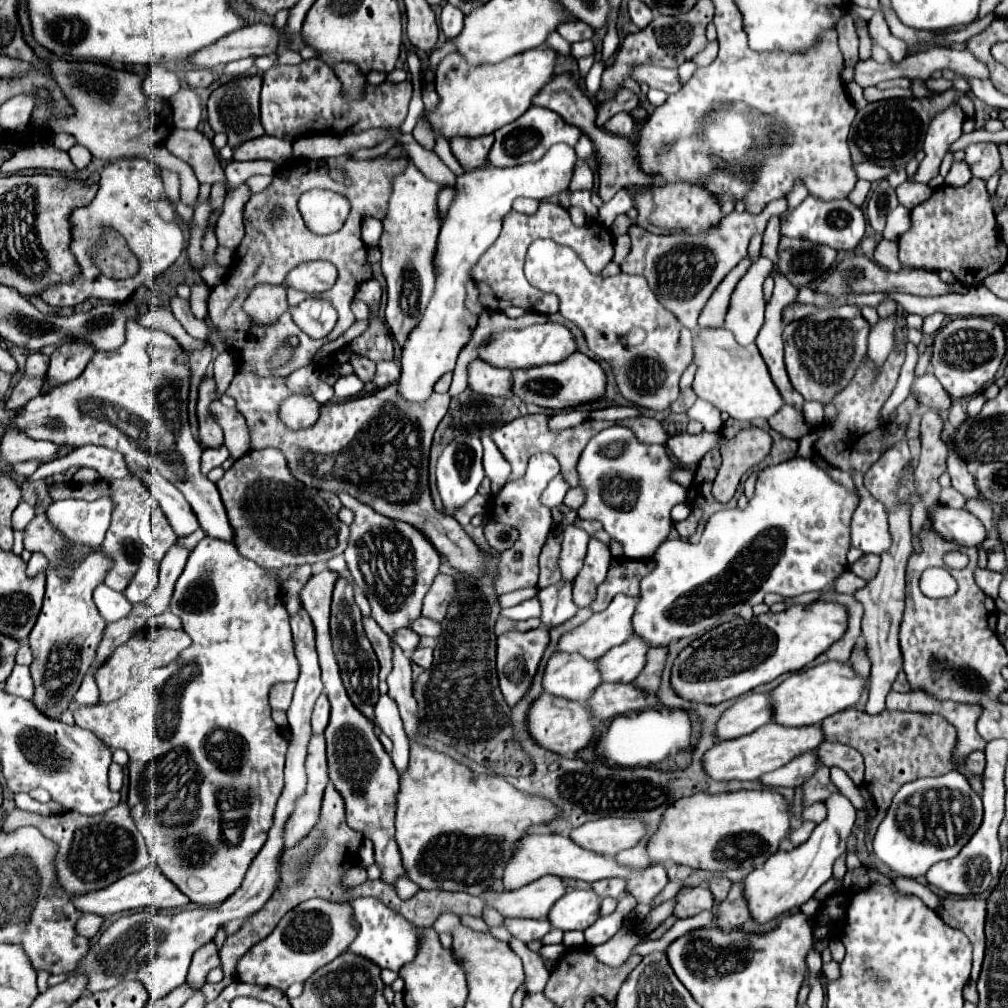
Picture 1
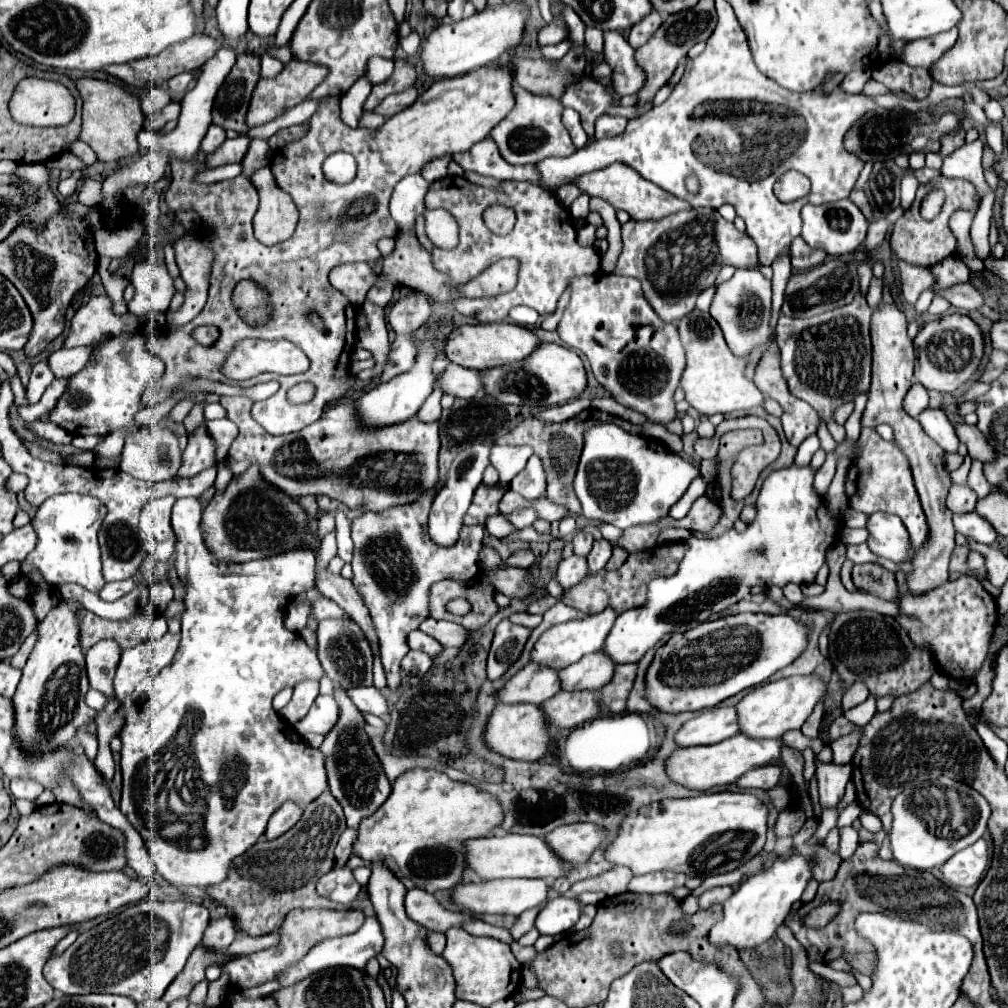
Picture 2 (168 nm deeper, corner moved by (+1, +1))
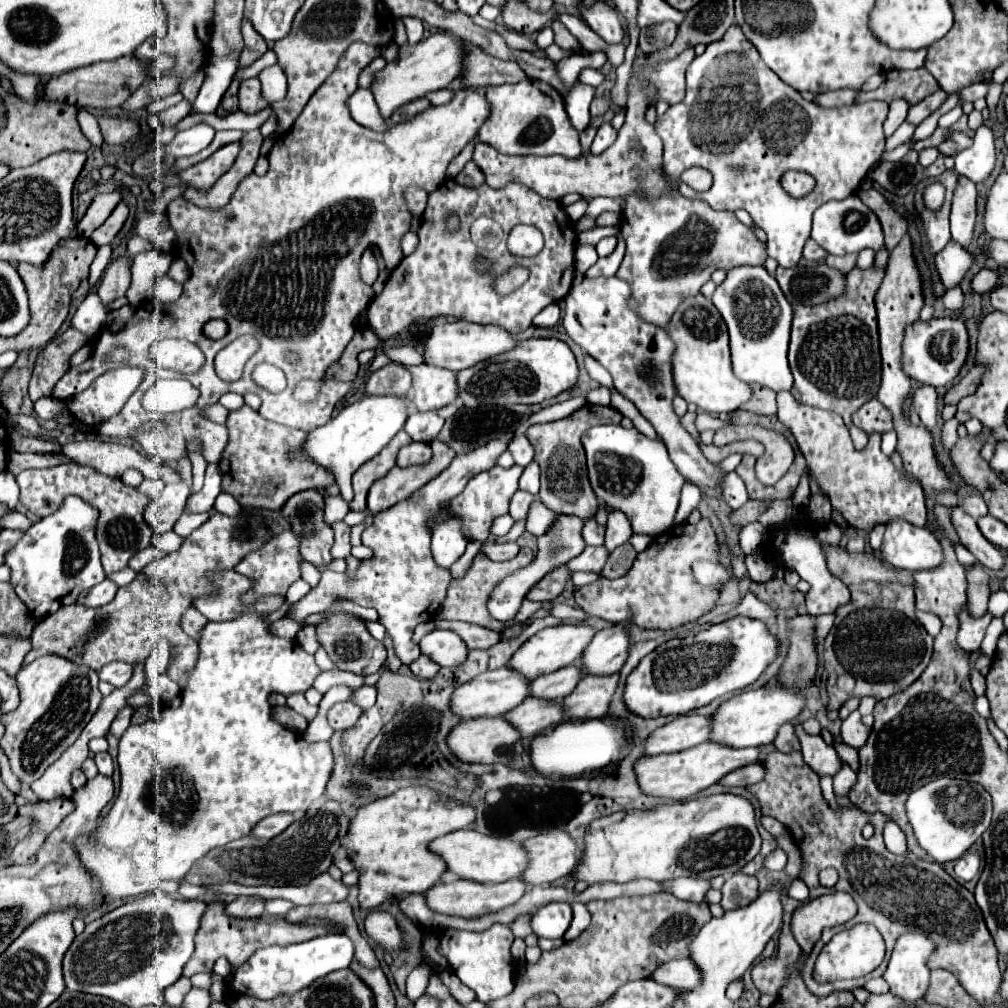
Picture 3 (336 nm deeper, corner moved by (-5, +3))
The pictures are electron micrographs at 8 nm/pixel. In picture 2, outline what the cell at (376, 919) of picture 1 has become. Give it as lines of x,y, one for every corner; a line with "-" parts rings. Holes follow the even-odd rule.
366,916
362,928
350,936
344,936
344,938
330,938
328,942
320,942
320,946
316,946
312,950
312,954
306,954
302,958
302,962
298,962
296,966
292,966
292,970
284,972
278,982
282,986
292,986
294,982
300,982
302,978
306,978
308,974
316,972
316,970
324,970
324,968
330,968
330,966
352,966
352,968
360,968
364,970
366,964
372,960
372,958
378,958
378,954
382,954
382,948
384,948
384,932
382,932
382,926
378,922
376,916

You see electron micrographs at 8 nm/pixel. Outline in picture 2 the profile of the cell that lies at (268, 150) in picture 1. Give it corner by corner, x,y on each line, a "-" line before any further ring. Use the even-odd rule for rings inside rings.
236,136
232,140
226,140
216,152
212,152
206,160
208,168
216,168
216,166
224,166
230,162
242,162
242,158
246,156
248,148
250,148
250,136

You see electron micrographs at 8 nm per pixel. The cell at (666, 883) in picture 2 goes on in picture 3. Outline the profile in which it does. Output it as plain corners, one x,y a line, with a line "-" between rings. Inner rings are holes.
702,878
672,880
672,882
662,882
662,884
676,898
690,900
690,902
706,902
706,892
710,890
710,880
702,880

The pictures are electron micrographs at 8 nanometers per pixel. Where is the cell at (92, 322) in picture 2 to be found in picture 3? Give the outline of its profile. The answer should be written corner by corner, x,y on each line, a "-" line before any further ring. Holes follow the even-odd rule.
122,252
114,262
108,264
104,278
98,284
98,296
102,304
110,304
114,298
124,296
124,292
130,286
130,258
126,252

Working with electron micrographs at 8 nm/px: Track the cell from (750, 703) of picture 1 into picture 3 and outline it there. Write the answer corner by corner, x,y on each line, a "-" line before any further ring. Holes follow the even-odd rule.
698,714
676,716
672,722
656,728
644,740
644,754
656,756
656,754
692,748
696,744
708,742
708,730
710,730
708,716
698,716

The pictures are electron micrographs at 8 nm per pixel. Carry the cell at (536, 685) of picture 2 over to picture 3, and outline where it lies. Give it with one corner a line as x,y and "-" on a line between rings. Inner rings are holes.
498,668
488,670
484,674
478,674
474,680
458,686
450,696
450,710
460,716
460,720
472,720
472,718
492,718
502,716
510,708
518,706
528,696
528,680
522,680
516,672
510,672
510,668

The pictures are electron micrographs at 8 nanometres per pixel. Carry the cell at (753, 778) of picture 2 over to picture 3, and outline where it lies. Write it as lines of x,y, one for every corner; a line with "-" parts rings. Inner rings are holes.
754,762
754,764
748,764
746,768
738,768
730,774
726,774
722,780
718,780
718,784
722,786
748,786
748,784
756,784
758,780
762,780
762,764
760,762

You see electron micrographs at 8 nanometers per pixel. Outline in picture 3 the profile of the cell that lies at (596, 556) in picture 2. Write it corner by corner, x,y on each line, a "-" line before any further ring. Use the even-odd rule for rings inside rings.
612,510
612,512
608,514
608,524
606,524
606,542
604,542
604,546
608,548
608,552
612,552
612,550
618,548
620,544
628,542
630,536
632,536
630,520
628,520
620,510

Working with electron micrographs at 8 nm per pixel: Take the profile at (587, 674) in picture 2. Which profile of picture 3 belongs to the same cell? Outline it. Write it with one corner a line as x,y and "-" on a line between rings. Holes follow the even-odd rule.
566,666
556,670
554,674
538,676
530,682
530,696
540,700
560,700
574,690
574,684
582,678
582,670
578,666

